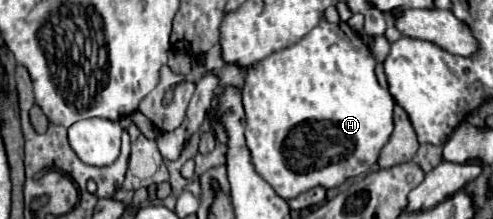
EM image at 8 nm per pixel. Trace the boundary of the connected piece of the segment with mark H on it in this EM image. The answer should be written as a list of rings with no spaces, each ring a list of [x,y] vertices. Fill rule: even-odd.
[[[322,19],[294,47],[272,53],[248,69],[244,81],[246,143],[256,171],[272,185],[282,199],[294,199],[300,193],[322,185],[326,189],[342,185],[348,177],[368,173],[378,161],[380,149],[394,129],[394,99],[380,87],[374,73],[374,57],[360,33],[348,23],[328,23]]]

